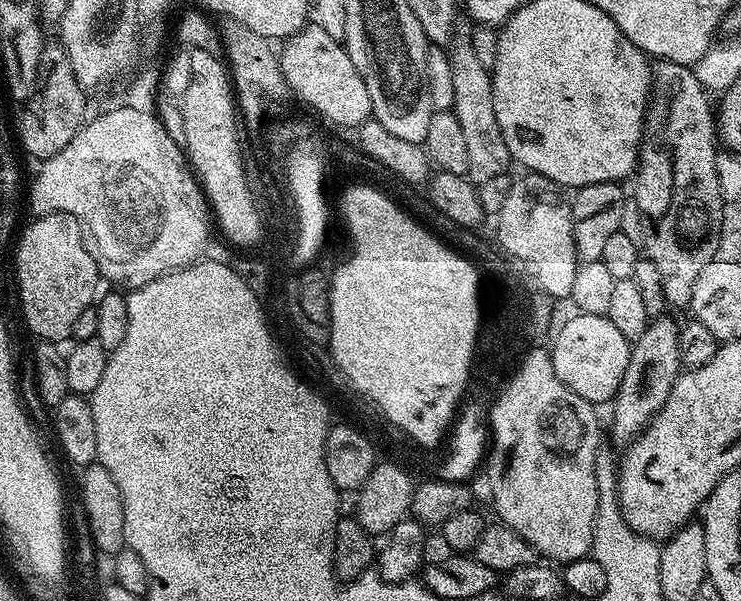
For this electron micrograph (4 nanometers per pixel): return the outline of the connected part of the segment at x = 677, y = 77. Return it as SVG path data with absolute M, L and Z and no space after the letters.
M665 60L652 64L652 91L648 101L648 110L644 114L644 137L640 140L640 159L636 161L634 181L636 180L636 208L640 211L640 232L644 235L642 240L642 252L647 259L652 260L658 266L658 274L662 274L662 290L665 294L665 305L676 308L687 309L692 303L692 291L694 290L694 278L706 266L706 262L715 259L715 251L718 250L719 231L722 230L723 208L725 198L718 182L718 166L716 157L718 155L718 133L716 130L716 118L714 115L714 104L708 101L709 93L705 91L701 82L695 77L692 68L687 68L674 62Z

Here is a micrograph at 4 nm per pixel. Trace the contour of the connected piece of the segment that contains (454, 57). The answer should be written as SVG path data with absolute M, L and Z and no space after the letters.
M457 27L446 51L450 62L450 74L454 78L454 100L450 110L462 125L466 155L470 162L467 177L473 184L481 186L489 182L490 178L507 173L508 164L513 163L510 150L506 146L506 138L502 138L502 129L498 127L498 117L494 114L492 74L489 68L478 62L478 54L474 54L469 29Z

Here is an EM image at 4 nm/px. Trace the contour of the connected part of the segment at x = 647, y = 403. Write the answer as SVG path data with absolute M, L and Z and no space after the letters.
M665 314L649 319L646 334L632 344L630 363L626 365L626 374L622 374L622 386L618 386L612 407L612 440L619 446L627 446L652 422L653 416L662 410L670 390L682 371L680 359L681 325L675 324Z

